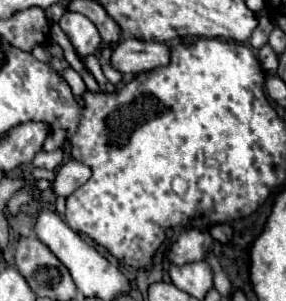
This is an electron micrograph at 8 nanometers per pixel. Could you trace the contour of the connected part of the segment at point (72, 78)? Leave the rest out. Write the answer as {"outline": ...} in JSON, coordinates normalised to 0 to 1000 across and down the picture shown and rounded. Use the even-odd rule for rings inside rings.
{"outline":[[[241,223],[241,229],[227,229],[227,236],[220,236],[220,249],[227,249],[234,276],[248,282],[255,309],[269,316],[269,329],[283,329],[283,316],[297,309],[297,276],[290,276],[290,262],[276,256],[276,243],[262,243],[262,236]]]}

